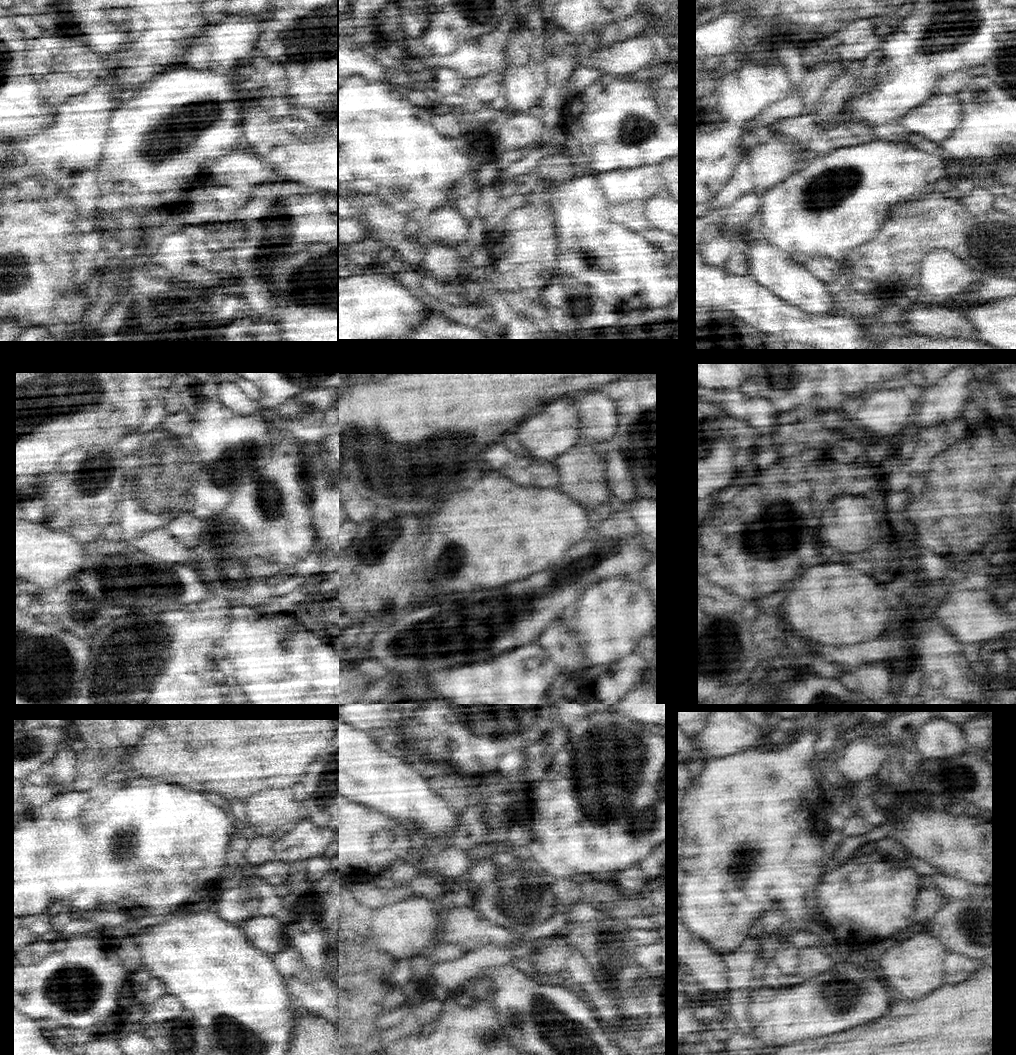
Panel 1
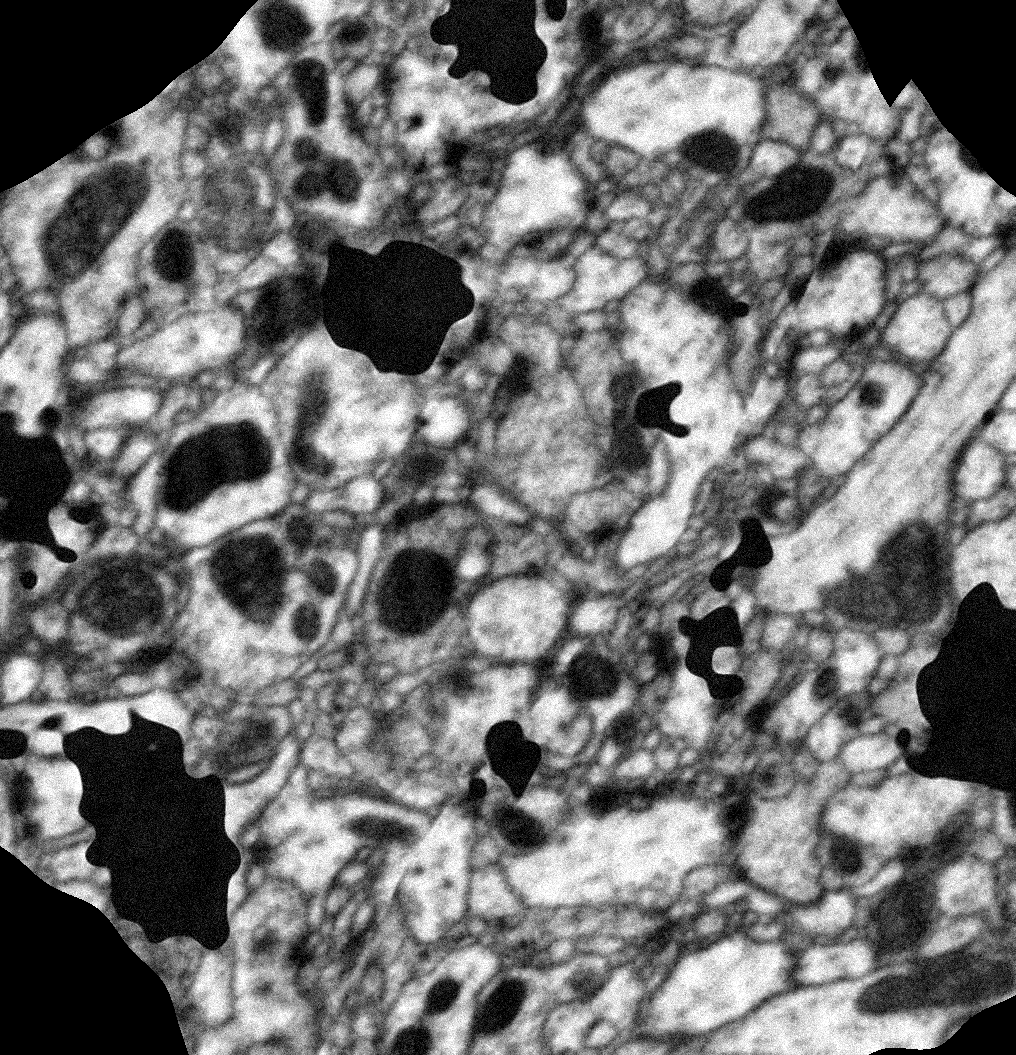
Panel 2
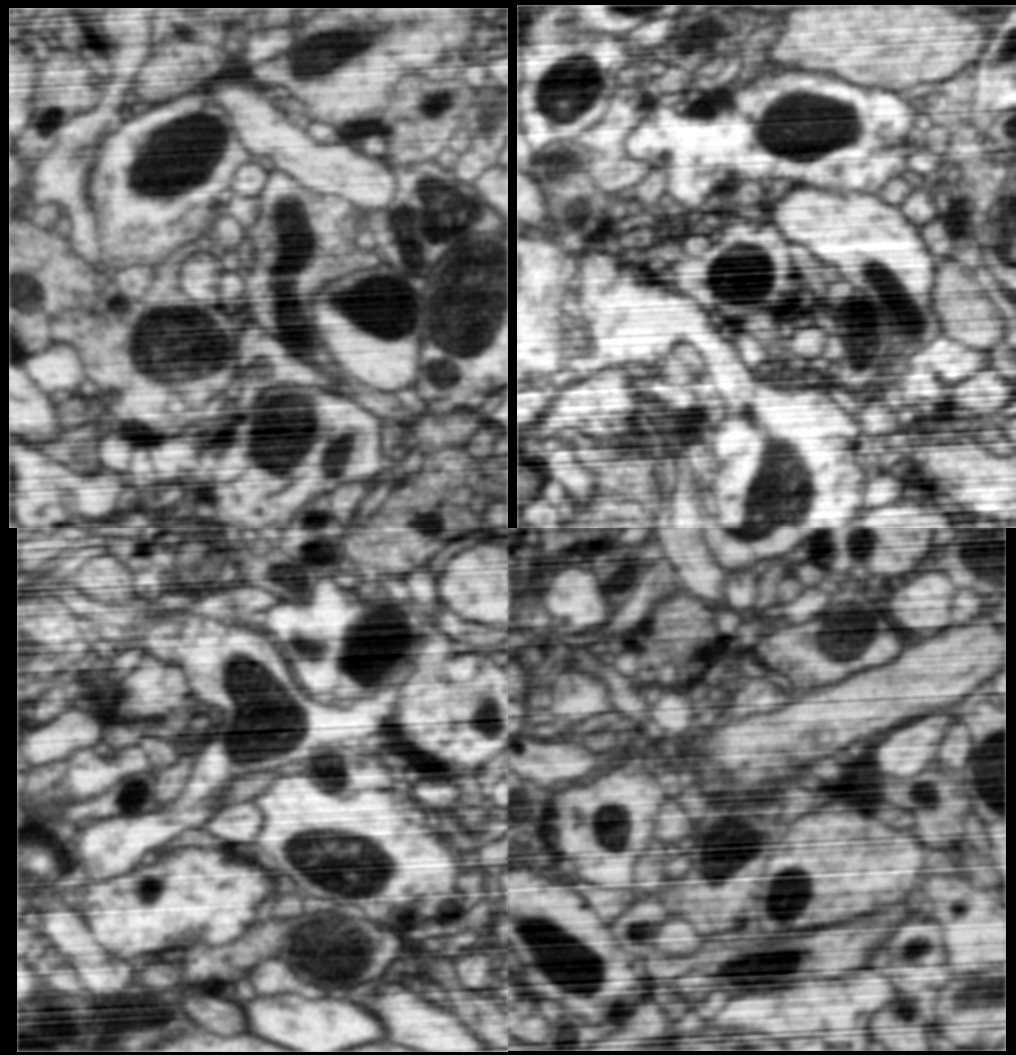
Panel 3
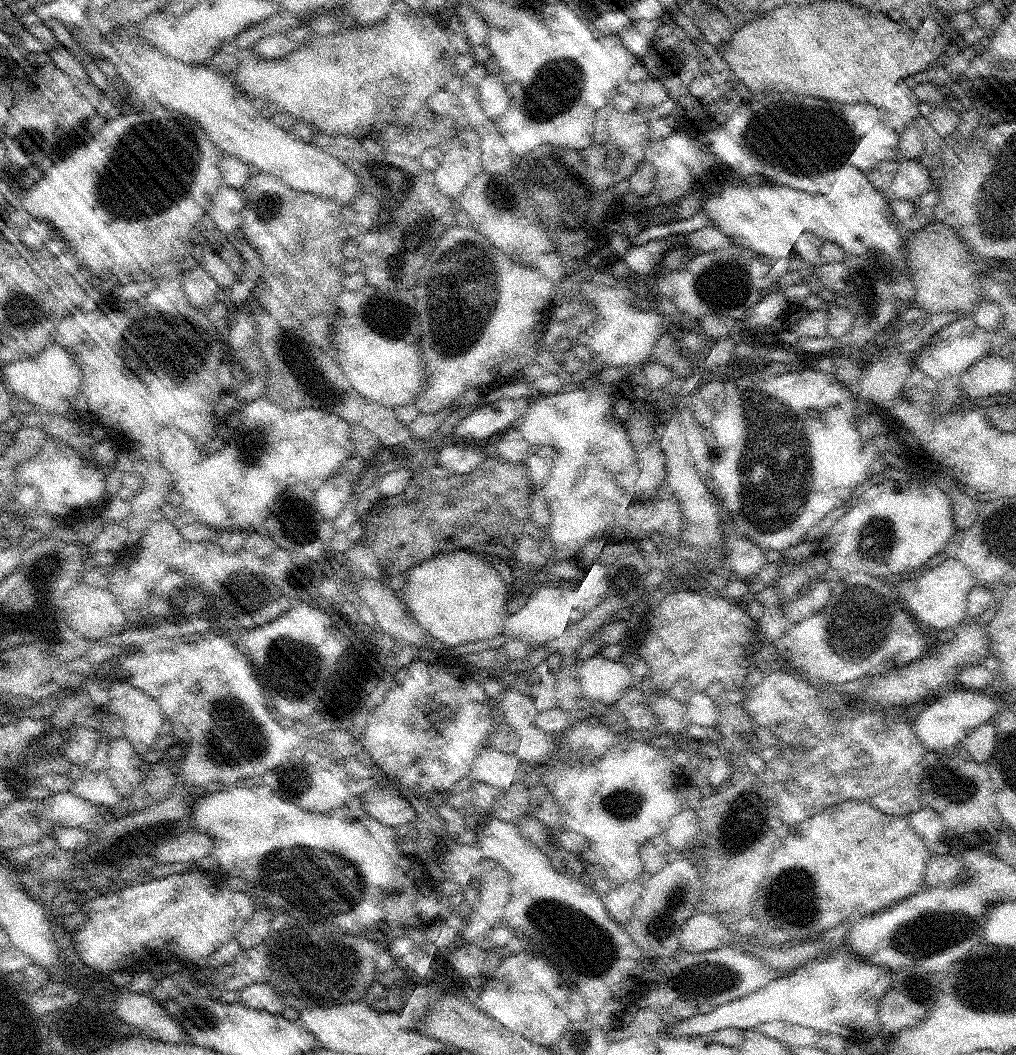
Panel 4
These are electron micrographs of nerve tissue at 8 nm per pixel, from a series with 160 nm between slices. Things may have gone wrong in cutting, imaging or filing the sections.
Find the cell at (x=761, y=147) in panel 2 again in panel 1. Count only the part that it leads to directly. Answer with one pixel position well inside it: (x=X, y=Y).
(x=939, y=739)

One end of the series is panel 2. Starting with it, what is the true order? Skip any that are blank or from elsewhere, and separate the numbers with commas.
2, 1, 3, 4

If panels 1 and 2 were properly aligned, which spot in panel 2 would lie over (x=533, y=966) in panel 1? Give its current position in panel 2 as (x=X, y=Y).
(x=301, y=789)

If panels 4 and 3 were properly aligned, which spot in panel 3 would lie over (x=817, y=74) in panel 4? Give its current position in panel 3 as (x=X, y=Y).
(x=833, y=64)

